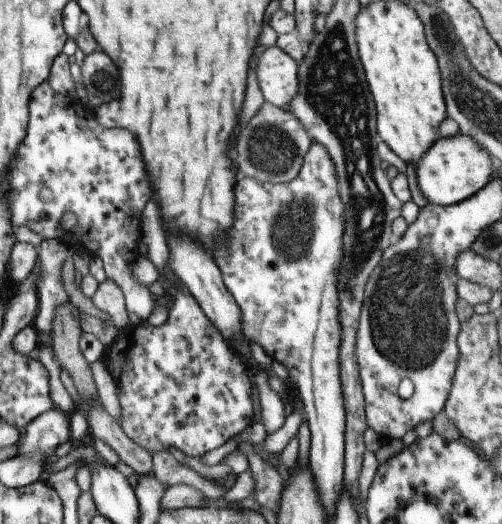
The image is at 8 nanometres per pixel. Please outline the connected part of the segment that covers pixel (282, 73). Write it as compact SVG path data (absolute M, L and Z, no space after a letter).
M273 45L261 52L256 66L255 76L263 99L286 108L298 88L299 65Z

